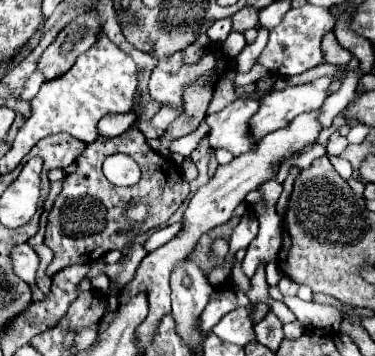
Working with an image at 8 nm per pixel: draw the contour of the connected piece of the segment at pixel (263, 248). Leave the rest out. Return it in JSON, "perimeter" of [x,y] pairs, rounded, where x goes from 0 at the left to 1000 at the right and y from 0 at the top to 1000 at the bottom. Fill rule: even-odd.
{"perimeter":[[[736,506],[704,511],[704,522],[683,528],[699,545],[699,562],[672,573],[672,596],[693,624],[688,663],[667,680],[656,725],[645,736],[645,758],[661,781],[677,775],[683,753],[715,736],[736,736],[736,713],[747,708],[747,635],[752,612],[736,596],[736,567],[752,545],[752,517]]]}

